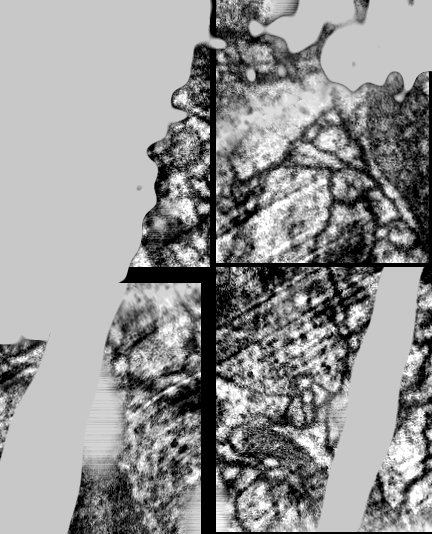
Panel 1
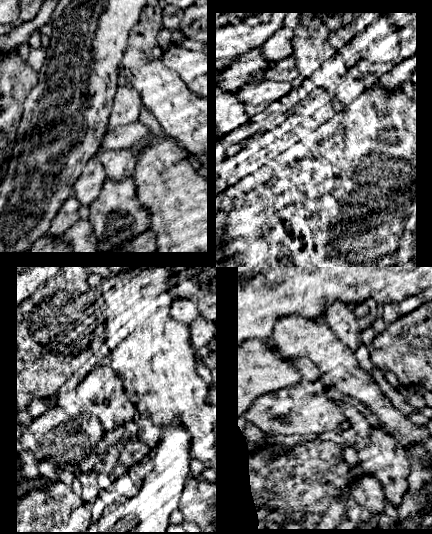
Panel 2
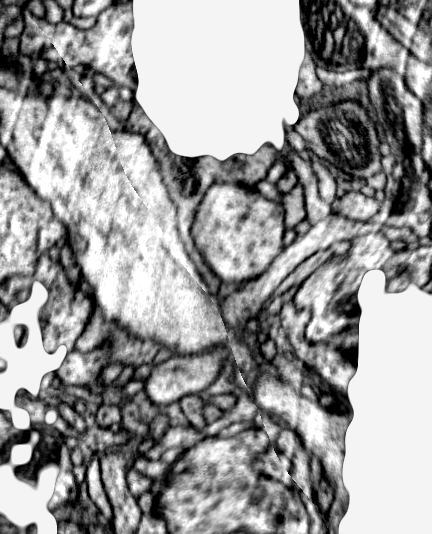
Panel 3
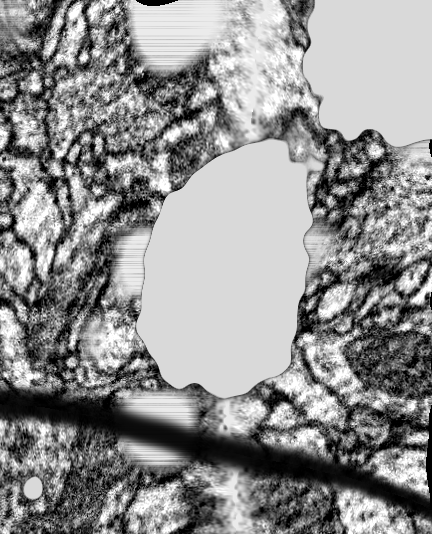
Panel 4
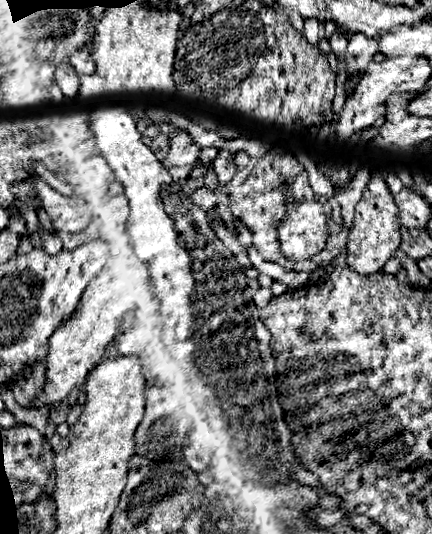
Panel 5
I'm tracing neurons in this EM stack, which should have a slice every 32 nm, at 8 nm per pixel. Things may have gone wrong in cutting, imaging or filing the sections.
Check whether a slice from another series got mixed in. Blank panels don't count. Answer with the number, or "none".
3

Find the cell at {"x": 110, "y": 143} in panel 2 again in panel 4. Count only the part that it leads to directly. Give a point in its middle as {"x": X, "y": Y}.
{"x": 284, "y": 416}

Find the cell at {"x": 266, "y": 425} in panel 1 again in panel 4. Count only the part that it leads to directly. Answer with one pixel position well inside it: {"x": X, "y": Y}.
{"x": 96, "y": 231}

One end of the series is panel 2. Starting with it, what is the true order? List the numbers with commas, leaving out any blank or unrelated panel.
2, 5, 1, 4

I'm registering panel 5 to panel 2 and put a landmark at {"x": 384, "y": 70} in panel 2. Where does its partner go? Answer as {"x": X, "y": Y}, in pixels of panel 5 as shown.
{"x": 301, "y": 270}

